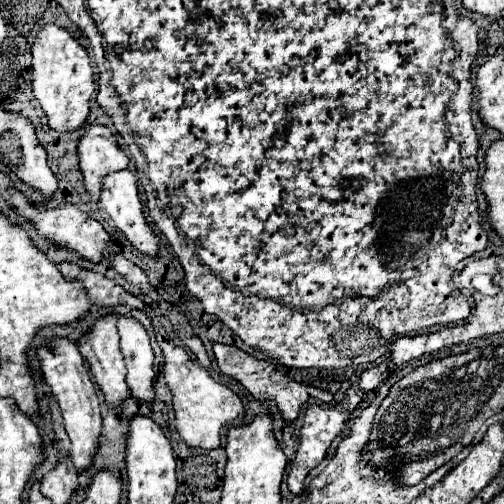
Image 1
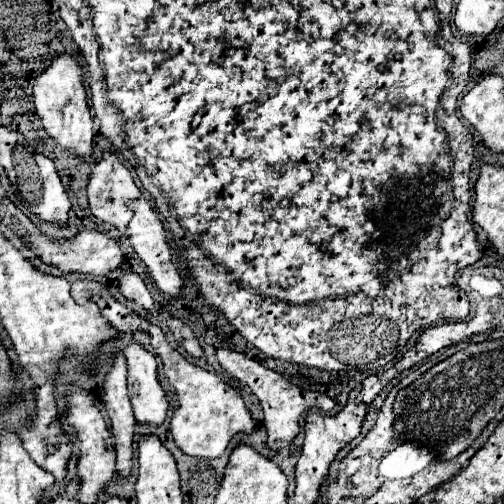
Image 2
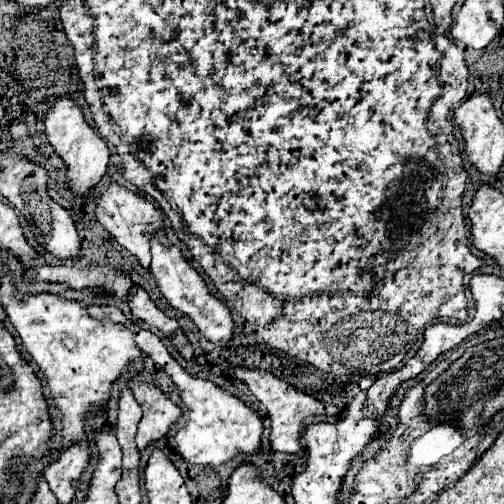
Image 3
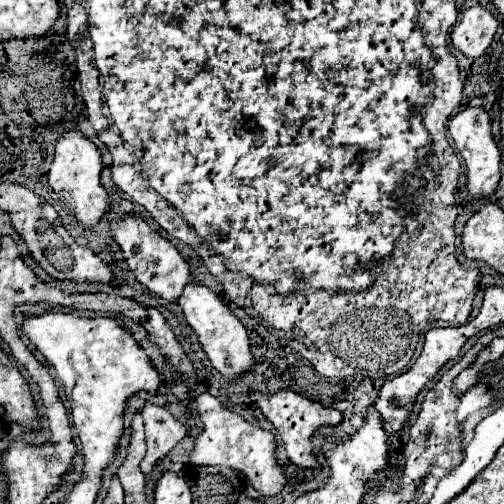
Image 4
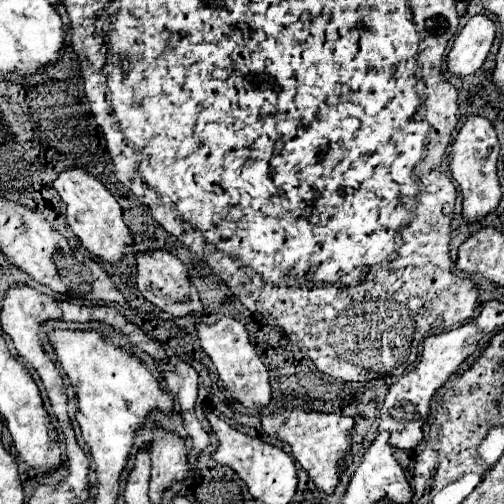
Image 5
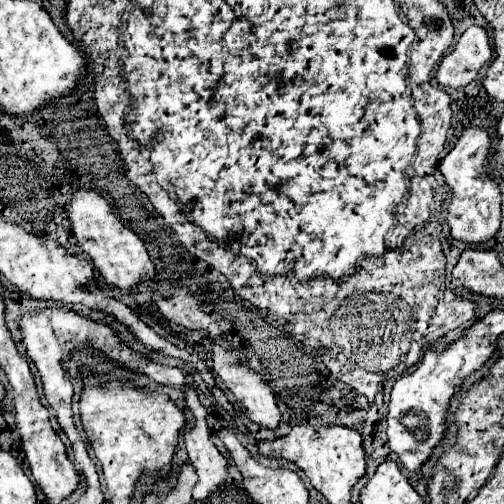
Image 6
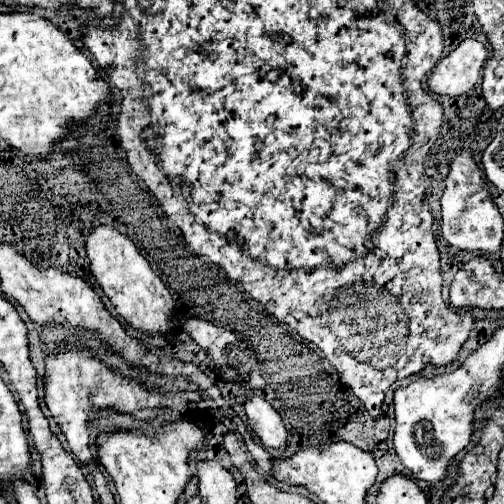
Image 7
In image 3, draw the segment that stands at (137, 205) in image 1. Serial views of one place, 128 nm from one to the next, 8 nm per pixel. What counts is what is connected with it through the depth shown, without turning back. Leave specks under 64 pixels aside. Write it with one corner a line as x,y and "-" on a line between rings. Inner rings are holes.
158,232
150,234
150,252
152,252
152,264
150,264
150,272
162,292
162,296
180,312
188,314
194,324
200,328
200,332
216,344
226,344
232,338
232,316
230,310
224,302
220,302
216,296
210,296
210,290
206,288
204,280
200,278
200,274
186,262
186,258
182,256
180,248
176,244
164,246
158,238

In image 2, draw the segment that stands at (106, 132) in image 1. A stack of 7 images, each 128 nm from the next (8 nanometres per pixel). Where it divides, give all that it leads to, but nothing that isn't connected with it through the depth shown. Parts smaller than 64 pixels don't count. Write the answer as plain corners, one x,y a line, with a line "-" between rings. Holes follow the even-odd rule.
102,152
100,158
92,164
92,172
90,172
90,180
88,180
88,202
90,202
90,212
116,226
118,230
124,230
128,220
132,218
132,210
126,208
126,200
130,198
138,198
140,190
136,188
130,170
116,158
114,152

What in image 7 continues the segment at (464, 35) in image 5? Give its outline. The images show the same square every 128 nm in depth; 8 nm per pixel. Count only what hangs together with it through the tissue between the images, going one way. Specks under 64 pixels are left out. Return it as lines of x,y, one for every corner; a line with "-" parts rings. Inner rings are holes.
466,38
456,50
438,62
428,78
428,86
436,94
460,96
474,88
480,68
488,58
486,46
476,38

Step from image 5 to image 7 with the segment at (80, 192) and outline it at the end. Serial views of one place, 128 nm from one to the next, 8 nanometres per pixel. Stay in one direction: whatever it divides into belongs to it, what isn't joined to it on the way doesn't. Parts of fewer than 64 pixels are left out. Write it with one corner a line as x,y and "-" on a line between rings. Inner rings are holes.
94,226
86,236
86,254
90,258
90,270
94,278
122,318
126,318
134,328
140,328
148,334
170,332
174,300
160,276
150,268
148,260
138,252
128,236
118,232
114,226

